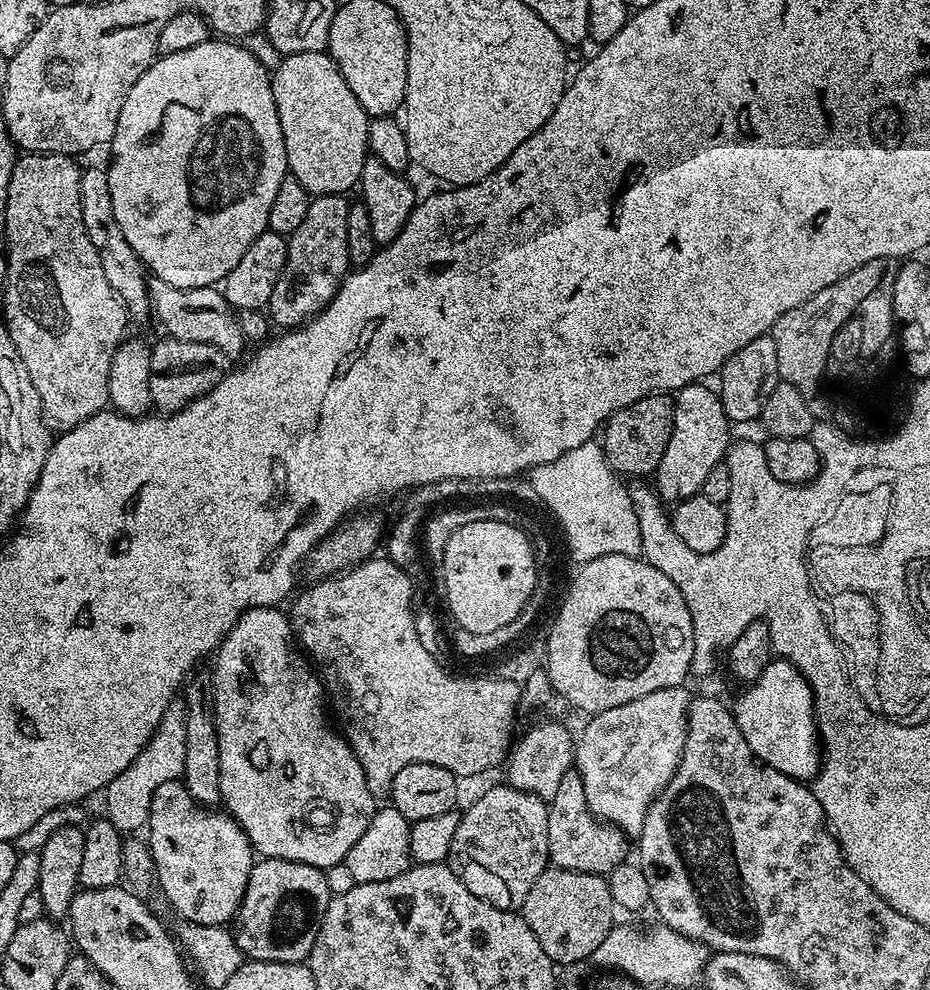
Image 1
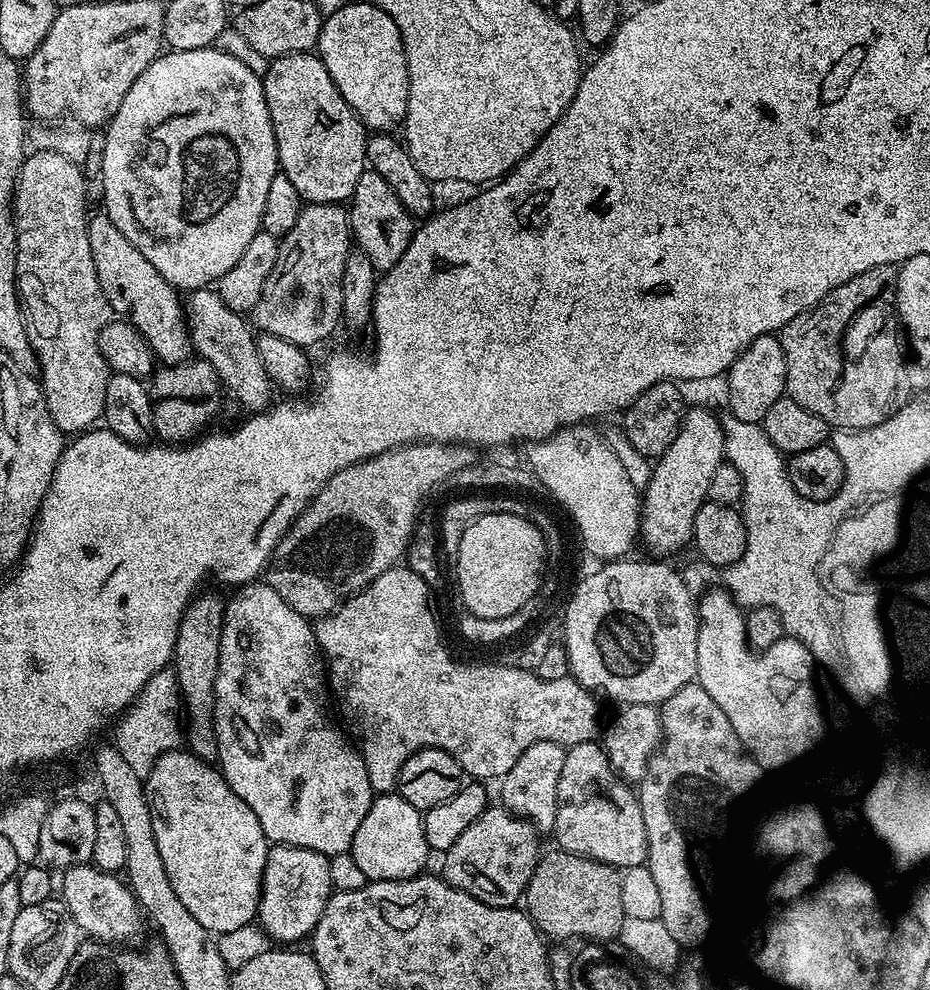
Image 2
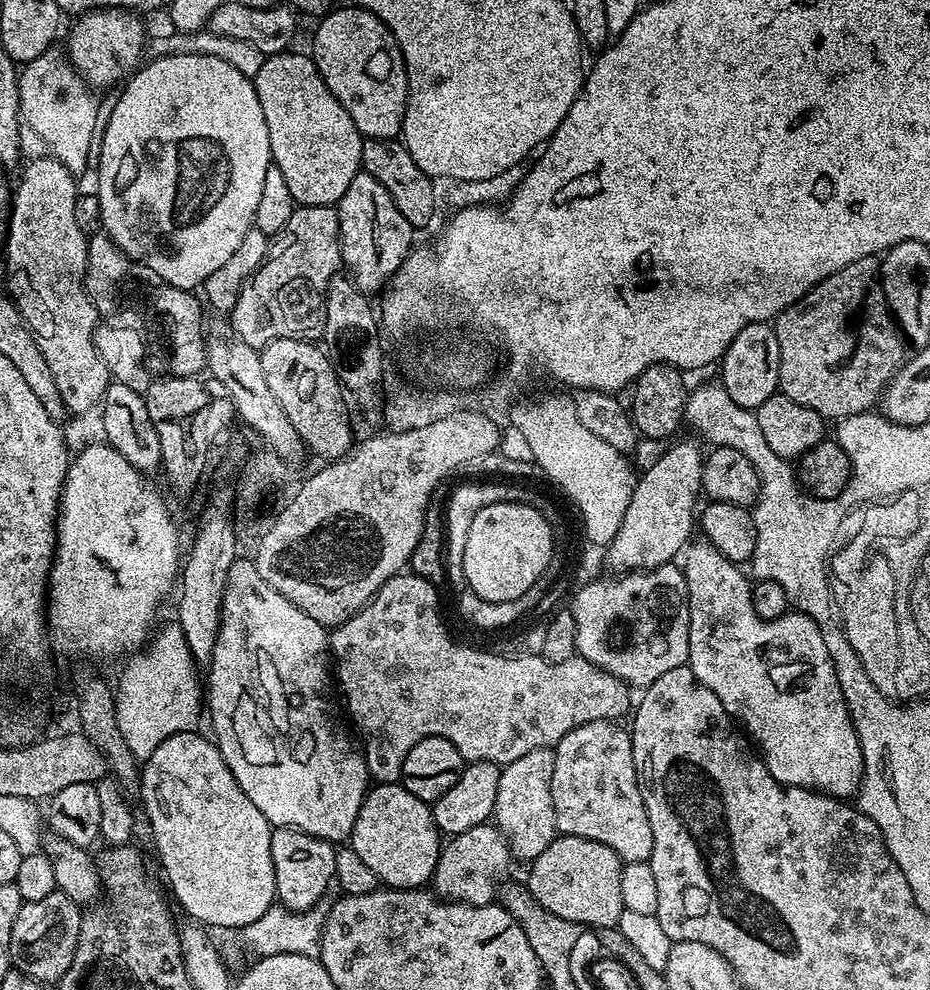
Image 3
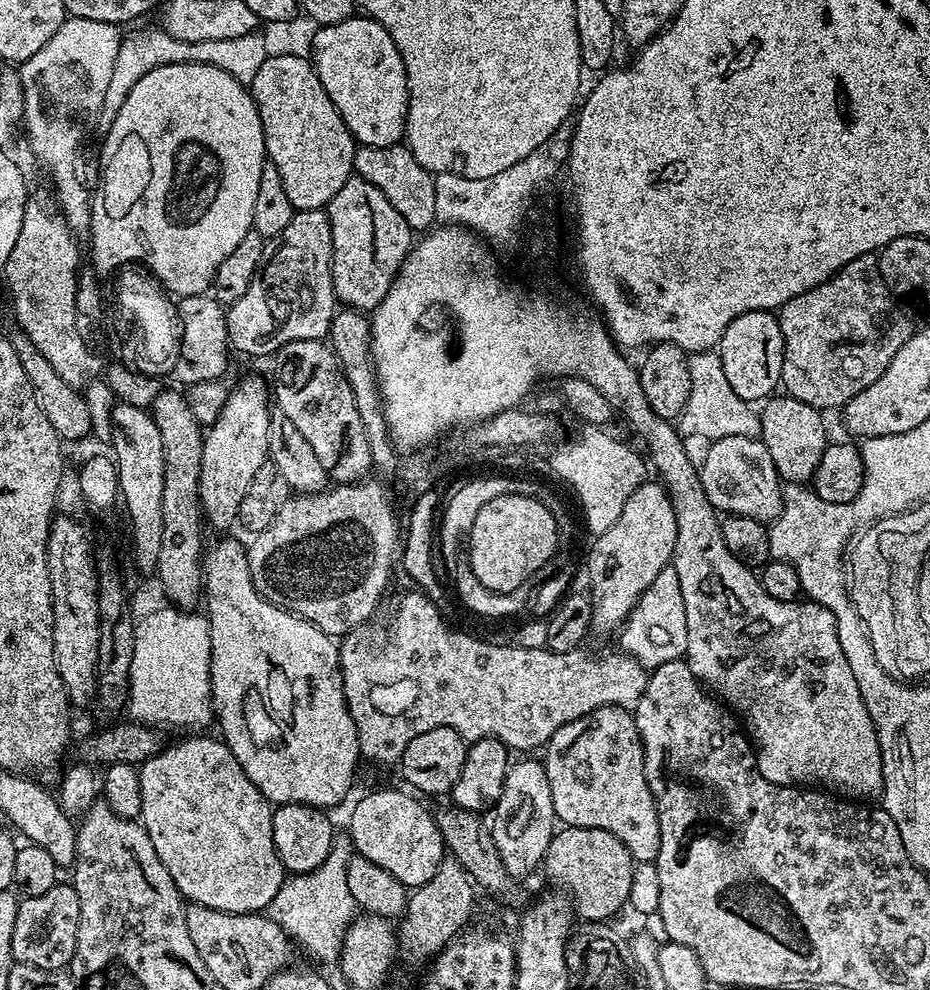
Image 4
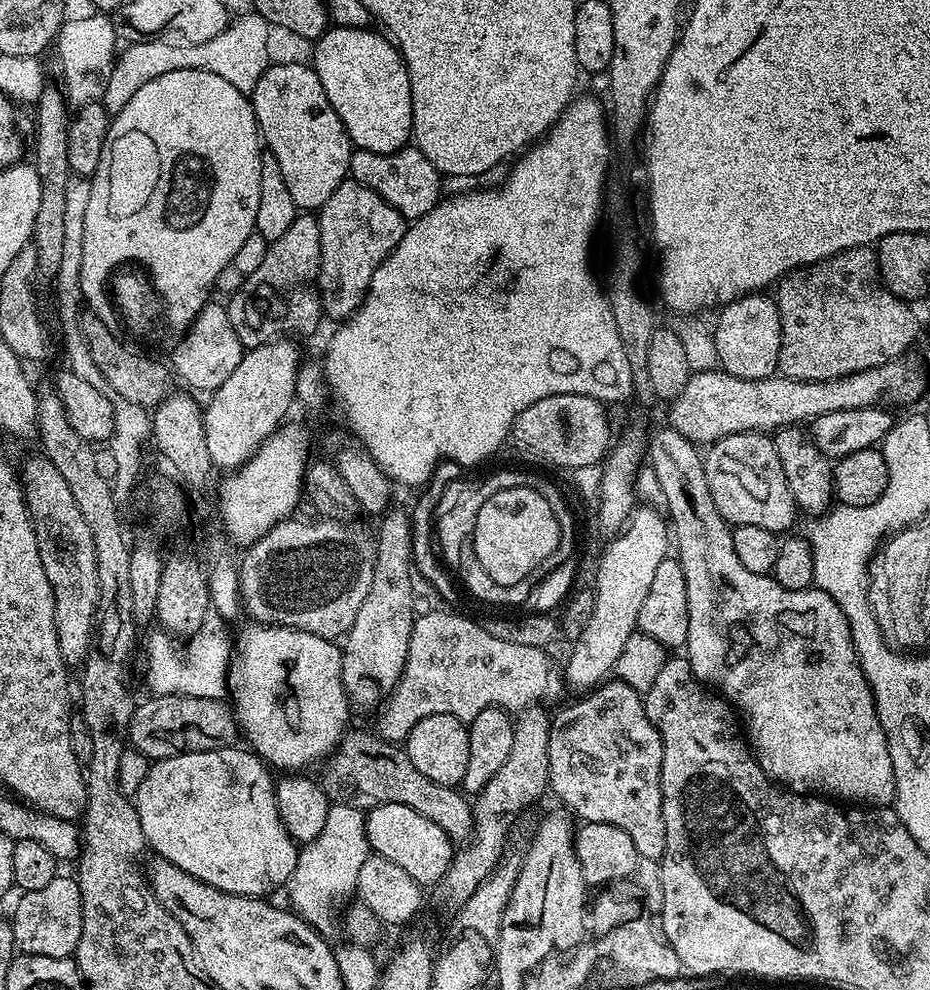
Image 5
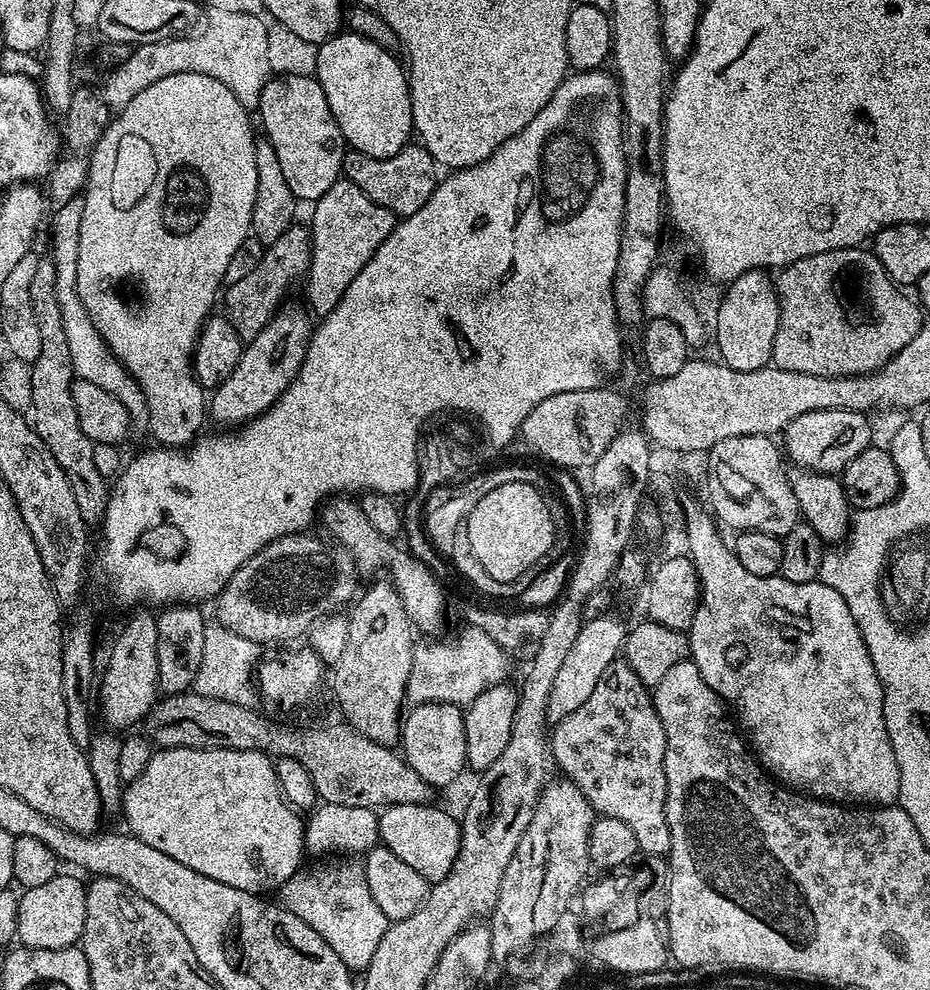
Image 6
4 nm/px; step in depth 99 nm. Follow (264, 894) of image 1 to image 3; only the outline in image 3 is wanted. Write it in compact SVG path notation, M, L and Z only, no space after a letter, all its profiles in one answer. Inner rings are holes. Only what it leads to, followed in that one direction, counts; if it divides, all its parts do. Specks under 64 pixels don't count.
M273 828L270 854L274 862L276 900L292 912L307 912L321 903L324 891L333 887L337 849L327 840L308 836L297 828Z

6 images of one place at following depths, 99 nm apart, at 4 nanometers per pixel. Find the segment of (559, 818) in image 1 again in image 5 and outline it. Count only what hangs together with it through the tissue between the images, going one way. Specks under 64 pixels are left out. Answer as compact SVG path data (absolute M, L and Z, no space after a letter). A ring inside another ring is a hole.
M615 678L581 695L577 704L564 708L551 717L550 750L548 751L548 783L551 795L569 804L586 824L609 824L626 830L640 858L659 861L666 850L666 834L662 822L662 750L664 743L644 709L641 693Z

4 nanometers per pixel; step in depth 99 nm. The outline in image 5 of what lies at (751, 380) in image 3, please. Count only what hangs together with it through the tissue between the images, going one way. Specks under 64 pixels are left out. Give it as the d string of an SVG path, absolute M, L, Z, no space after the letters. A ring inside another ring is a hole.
M749 294L730 301L719 309L720 317L714 323L714 342L718 350L718 364L723 371L734 378L761 380L775 376L778 372L778 354L780 353L780 307L768 294Z

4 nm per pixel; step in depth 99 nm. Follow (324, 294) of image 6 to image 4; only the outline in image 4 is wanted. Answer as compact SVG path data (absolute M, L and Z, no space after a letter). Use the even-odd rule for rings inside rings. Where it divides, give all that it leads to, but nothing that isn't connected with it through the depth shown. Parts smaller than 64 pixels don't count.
M355 174L330 198L326 211L332 239L332 285L337 301L345 309L371 314L386 298L393 276L412 249L414 230L386 202L386 194L378 186L370 186L370 182Z

